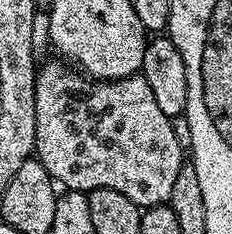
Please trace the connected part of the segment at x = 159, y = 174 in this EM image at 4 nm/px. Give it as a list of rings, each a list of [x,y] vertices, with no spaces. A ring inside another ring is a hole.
[[[44,61],[37,76],[37,140],[34,157],[64,191],[90,192],[97,188],[113,188],[133,200],[141,208],[170,203],[177,172],[185,165],[185,152],[177,144],[171,119],[161,112],[153,88],[142,73],[131,78],[100,82],[84,76],[78,69],[62,61]]]

